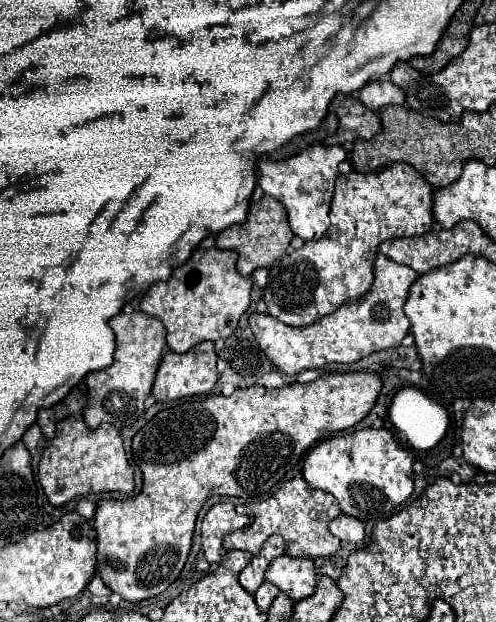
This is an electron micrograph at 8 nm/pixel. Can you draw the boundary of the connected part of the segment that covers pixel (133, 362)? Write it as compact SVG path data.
M135 311L131 315L119 313L109 321L117 351L111 367L93 371L85 377L87 381L87 405L83 409L83 421L89 429L97 429L101 423L111 423L117 429L133 425L143 415L143 403L151 393L155 371L161 363L165 349L165 327L159 319Z

